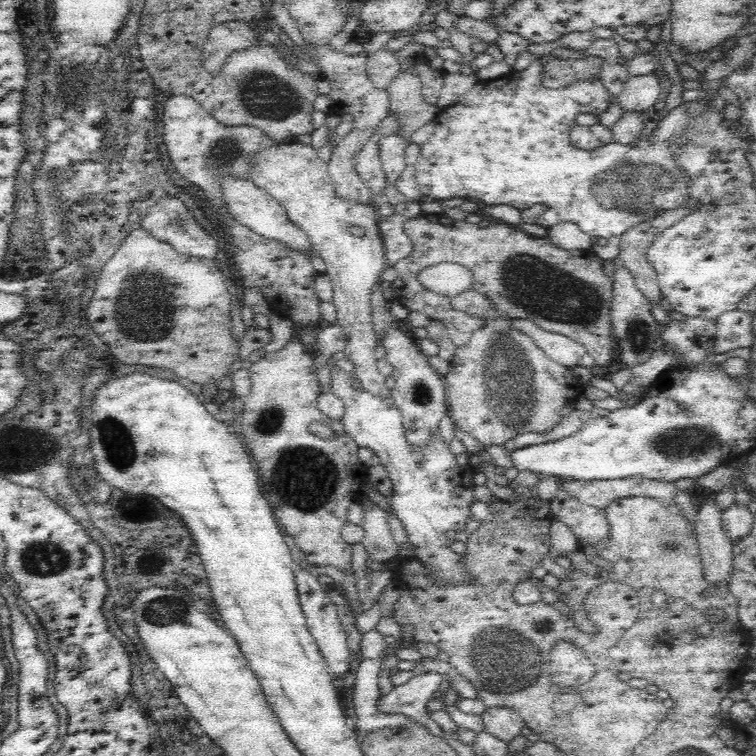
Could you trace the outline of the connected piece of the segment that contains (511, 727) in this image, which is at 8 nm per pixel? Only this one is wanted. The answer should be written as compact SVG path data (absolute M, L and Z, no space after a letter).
M503 706L487 707L481 717L488 734L508 743L520 734L520 729L525 725L525 720L519 716L517 710Z

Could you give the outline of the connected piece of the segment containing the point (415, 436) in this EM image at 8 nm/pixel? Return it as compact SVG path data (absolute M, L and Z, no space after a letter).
M396 322L381 344L386 348L385 360L393 366L395 386L391 388L391 398L402 413L406 440L414 449L423 449L439 432L442 418L449 414L444 381L442 375L430 367L428 357L421 353L414 337L404 335L395 326Z

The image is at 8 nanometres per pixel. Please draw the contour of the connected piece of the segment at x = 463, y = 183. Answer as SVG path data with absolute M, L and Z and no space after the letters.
M536 60L517 75L479 81L453 105L441 110L434 120L436 133L424 144L414 166L420 194L438 202L450 198L474 198L490 206L507 204L521 211L532 208L534 204L546 204L548 210L537 218L535 224L549 229L563 222L573 222L594 240L606 240L604 246L595 245L596 256L603 261L614 260L619 256L621 236L628 229L650 222L662 210L675 210L688 204L693 178L685 175L675 156L688 148L690 141L686 134L690 127L714 108L706 98L683 102L669 110L662 119L657 119L656 129L638 144L612 142L595 150L579 150L572 146L568 136L576 114L585 111L599 114L617 102L616 97L612 97L601 82L574 83L559 89L544 87L544 71L543 65Z

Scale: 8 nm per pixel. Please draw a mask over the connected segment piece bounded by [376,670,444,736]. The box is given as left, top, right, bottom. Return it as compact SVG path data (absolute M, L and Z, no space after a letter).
M435 670L413 676L406 683L395 686L387 695L384 695L376 709L382 714L404 714L415 718L434 736L441 736L442 727L430 717L426 704L432 698L432 694L438 692L443 680L443 676Z

